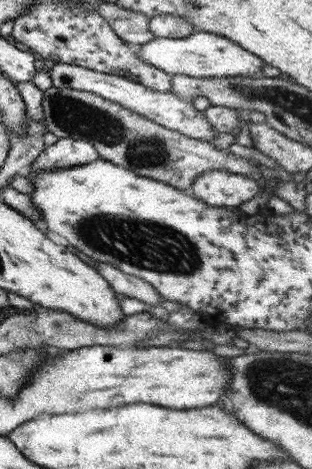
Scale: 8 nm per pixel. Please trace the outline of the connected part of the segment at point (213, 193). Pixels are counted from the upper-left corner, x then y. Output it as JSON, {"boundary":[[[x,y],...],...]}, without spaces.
{"boundary":[[[211,169],[192,180],[189,192],[208,206],[237,208],[260,192],[251,178],[223,169]]]}

